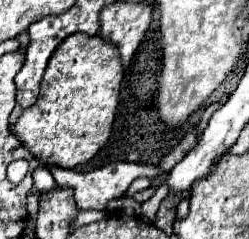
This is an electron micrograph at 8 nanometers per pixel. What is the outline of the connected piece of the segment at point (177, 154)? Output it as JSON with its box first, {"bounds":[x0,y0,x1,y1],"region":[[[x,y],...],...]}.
{"bounds":[46,103,220,211],"region":[[[212,103],[208,107],[204,109],[201,115],[201,121],[199,122],[197,129],[194,133],[188,133],[186,137],[184,137],[184,141],[172,151],[172,153],[168,153],[162,161],[160,161],[160,165],[138,165],[138,163],[112,163],[112,165],[106,165],[106,167],[102,167],[102,169],[94,169],[94,171],[90,171],[90,173],[78,173],[78,171],[72,171],[72,169],[62,169],[62,167],[58,167],[58,165],[46,165],[48,169],[50,169],[50,173],[52,173],[52,177],[56,179],[56,183],[58,185],[62,185],[62,187],[70,187],[70,189],[74,189],[74,197],[76,197],[76,207],[78,207],[78,211],[88,211],[88,209],[104,209],[106,205],[108,205],[108,201],[112,201],[112,199],[122,199],[124,197],[124,193],[128,191],[128,187],[130,187],[130,183],[134,181],[134,179],[138,179],[138,177],[156,177],[156,175],[162,175],[162,173],[168,173],[170,169],[172,169],[172,165],[176,165],[176,161],[182,161],[182,157],[194,147],[197,143],[198,136],[208,125],[208,122],[212,116],[212,114],[218,110],[220,107],[217,107],[217,103]]]}

